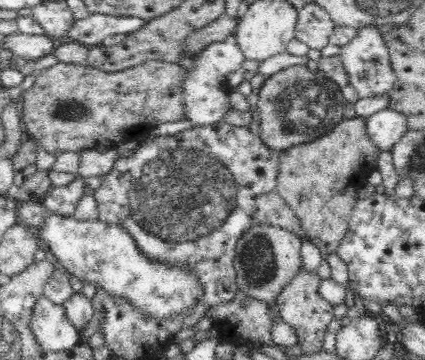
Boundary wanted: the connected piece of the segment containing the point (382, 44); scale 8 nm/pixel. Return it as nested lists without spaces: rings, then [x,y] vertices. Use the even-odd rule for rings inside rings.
[[[367,24],[357,28],[353,40],[349,40],[340,49],[343,66],[349,75],[349,81],[359,95],[359,98],[379,98],[390,96],[391,90],[397,84],[397,75],[390,63],[389,47],[383,38],[383,32],[376,24]]]

